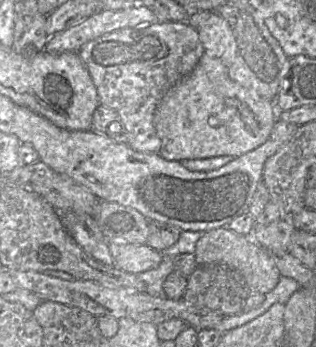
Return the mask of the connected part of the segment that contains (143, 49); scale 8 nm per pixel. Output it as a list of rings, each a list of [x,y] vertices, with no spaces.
[[[189,20],[124,28],[86,43],[78,53],[96,86],[100,105],[120,115],[127,133],[127,145],[138,152],[158,153],[161,140],[156,134],[154,114],[166,92],[188,75],[203,56],[204,47],[197,30],[189,24]]]

